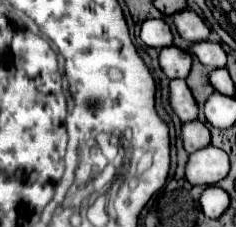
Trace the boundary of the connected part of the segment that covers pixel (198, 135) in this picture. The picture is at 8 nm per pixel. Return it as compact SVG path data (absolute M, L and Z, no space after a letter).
M201 121L183 123L181 137L183 137L183 147L187 153L195 153L195 151L211 145L211 133Z

